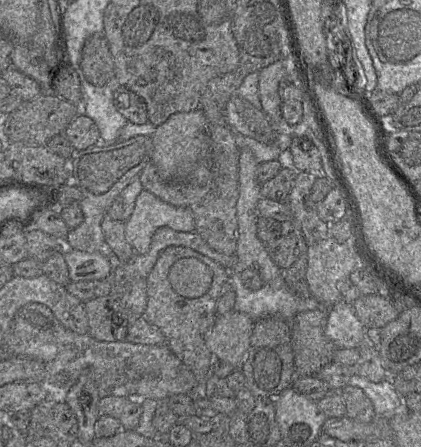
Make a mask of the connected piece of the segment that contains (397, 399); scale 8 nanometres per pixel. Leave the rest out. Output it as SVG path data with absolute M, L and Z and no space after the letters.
M355 373L348 385L359 387L364 391L371 400L377 416L391 417L404 409L403 398L396 391L390 377L374 383Z

